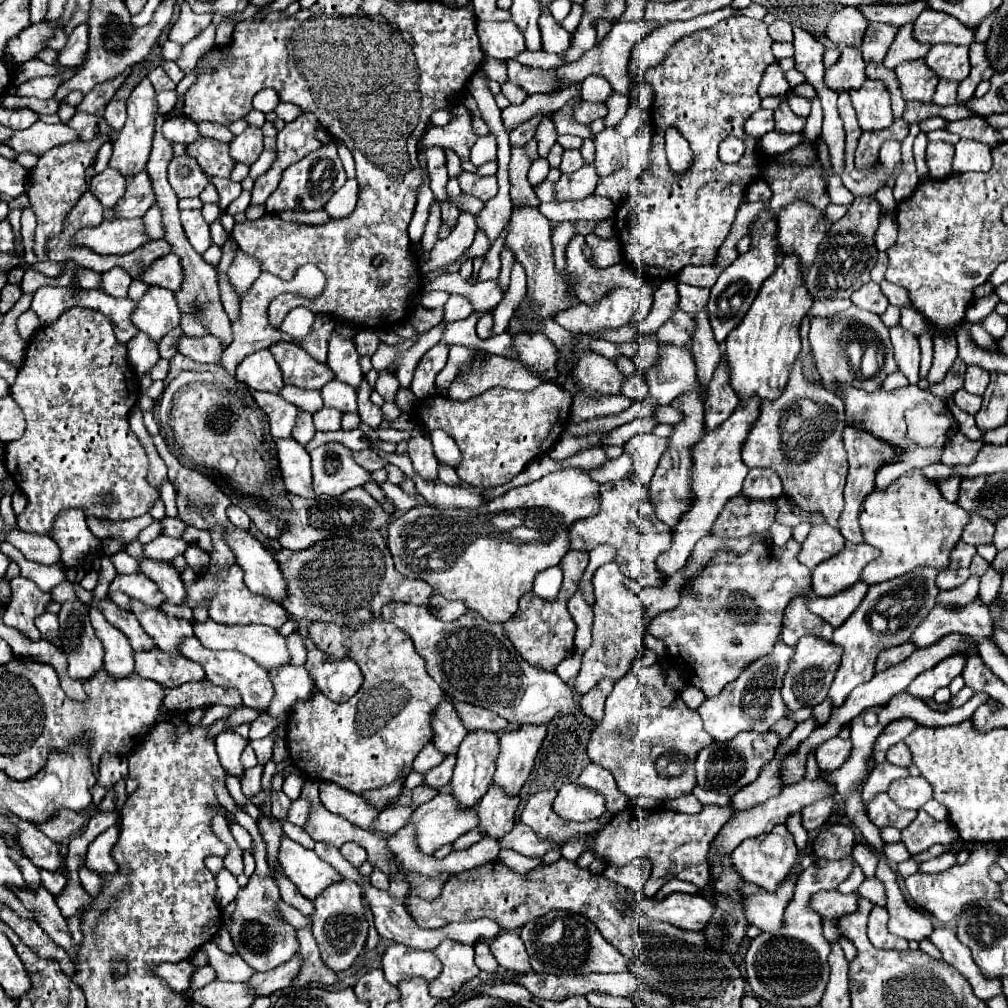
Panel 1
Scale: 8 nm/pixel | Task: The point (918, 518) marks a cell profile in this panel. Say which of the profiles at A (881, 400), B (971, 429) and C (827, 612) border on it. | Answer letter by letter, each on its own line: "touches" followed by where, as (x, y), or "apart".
A: touches (898, 477)
B: apart
C: touches (864, 582)

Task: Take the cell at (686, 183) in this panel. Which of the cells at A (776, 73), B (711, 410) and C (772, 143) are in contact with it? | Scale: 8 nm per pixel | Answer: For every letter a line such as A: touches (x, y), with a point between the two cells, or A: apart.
A: touches (761, 79)
B: apart
C: touches (760, 149)

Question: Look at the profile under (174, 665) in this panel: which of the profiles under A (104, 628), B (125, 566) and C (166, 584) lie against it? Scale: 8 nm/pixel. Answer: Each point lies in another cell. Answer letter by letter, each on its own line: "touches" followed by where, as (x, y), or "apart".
A: touches (134, 663)
B: apart
C: apart

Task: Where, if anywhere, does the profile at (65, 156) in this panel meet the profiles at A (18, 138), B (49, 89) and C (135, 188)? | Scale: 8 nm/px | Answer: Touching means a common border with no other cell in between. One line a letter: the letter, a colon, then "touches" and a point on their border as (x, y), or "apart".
A: touches (57, 146)
B: apart
C: apart

